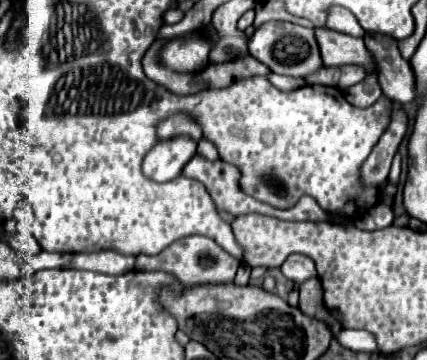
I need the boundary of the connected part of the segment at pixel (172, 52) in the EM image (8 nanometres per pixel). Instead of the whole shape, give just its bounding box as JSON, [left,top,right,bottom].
[160,38,208,72]

